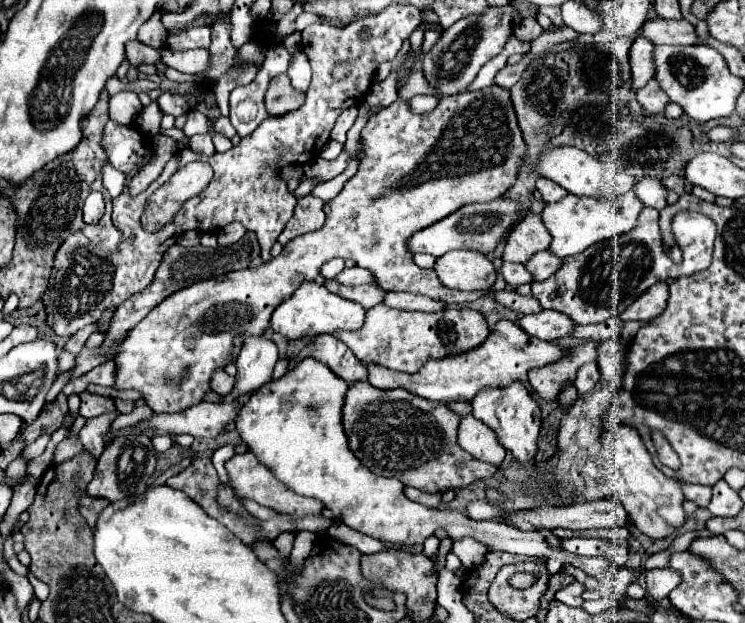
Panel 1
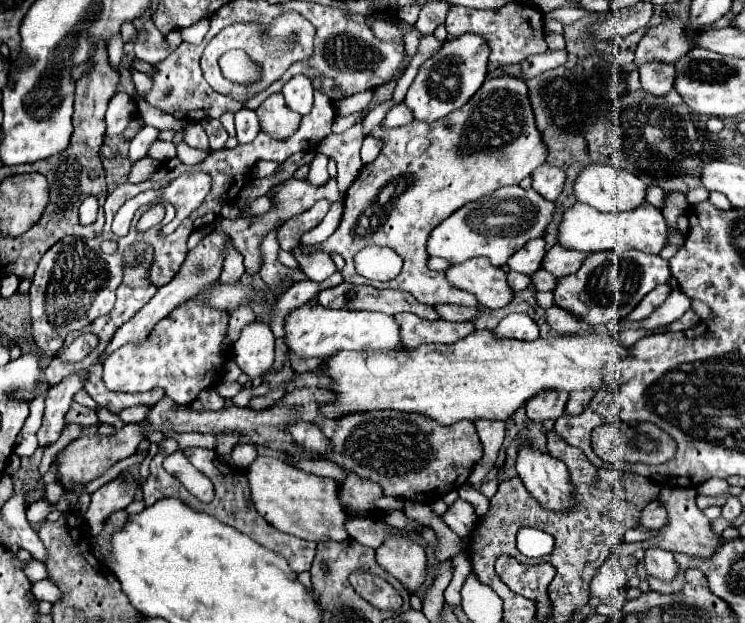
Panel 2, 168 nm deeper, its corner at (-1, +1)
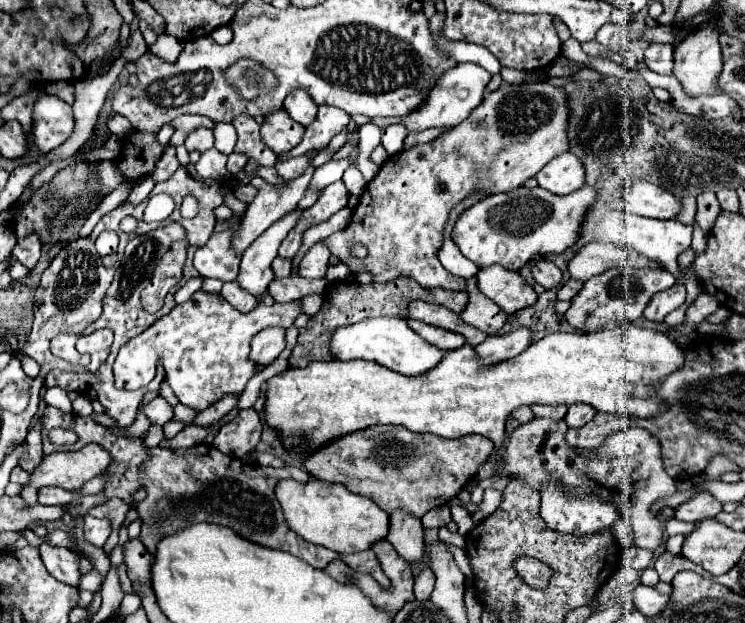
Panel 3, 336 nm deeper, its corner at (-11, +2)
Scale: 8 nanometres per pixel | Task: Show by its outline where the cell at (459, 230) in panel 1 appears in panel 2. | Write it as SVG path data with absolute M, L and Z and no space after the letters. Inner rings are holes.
M504 186L478 202L464 204L462 208L452 212L442 224L438 224L428 238L428 254L446 258L452 264L460 264L476 256L486 256L494 266L502 268L510 254L522 248L528 240L544 238L554 212L556 204L542 198L536 190Z

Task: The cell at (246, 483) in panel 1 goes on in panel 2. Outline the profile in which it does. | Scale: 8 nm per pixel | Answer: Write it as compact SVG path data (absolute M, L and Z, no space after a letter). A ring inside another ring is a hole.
M258 456L248 468L248 480L252 490L252 502L256 510L266 518L266 522L280 532L298 536L302 540L348 540L346 520L360 516L350 508L342 508L342 502L338 500L338 484L332 478L306 474L278 458Z

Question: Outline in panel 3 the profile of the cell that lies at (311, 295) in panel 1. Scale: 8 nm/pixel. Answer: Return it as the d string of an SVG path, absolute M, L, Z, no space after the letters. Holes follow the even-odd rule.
M370 317L354 325L338 327L330 337L330 349L334 359L350 361L362 357L404 375L420 375L432 369L444 355L438 347L424 341L416 331L412 331L408 321L400 317Z

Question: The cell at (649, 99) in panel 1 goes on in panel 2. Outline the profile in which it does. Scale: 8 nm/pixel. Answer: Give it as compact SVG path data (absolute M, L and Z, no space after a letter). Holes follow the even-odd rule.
M652 60L638 68L642 88L654 96L664 96L674 86L674 64L662 64Z

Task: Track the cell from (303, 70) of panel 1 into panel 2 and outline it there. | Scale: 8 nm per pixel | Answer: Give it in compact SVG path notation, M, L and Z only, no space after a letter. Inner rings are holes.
M306 76L290 78L282 88L282 96L286 106L302 116L312 110L312 82Z

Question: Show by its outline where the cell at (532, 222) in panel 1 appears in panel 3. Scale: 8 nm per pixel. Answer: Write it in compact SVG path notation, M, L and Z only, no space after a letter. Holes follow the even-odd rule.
M534 257L532 259L532 277L544 289L552 289L552 287L558 287L560 285L562 271L552 261L548 261L544 257Z

